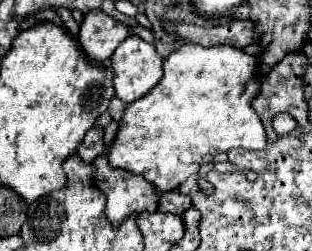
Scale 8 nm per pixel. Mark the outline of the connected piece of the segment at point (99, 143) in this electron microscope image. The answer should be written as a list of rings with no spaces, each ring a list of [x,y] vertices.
[[[91,128],[85,134],[85,140],[81,142],[81,146],[77,148],[77,154],[81,160],[85,160],[87,164],[93,162],[95,156],[105,152],[105,144],[103,144],[103,128]]]

